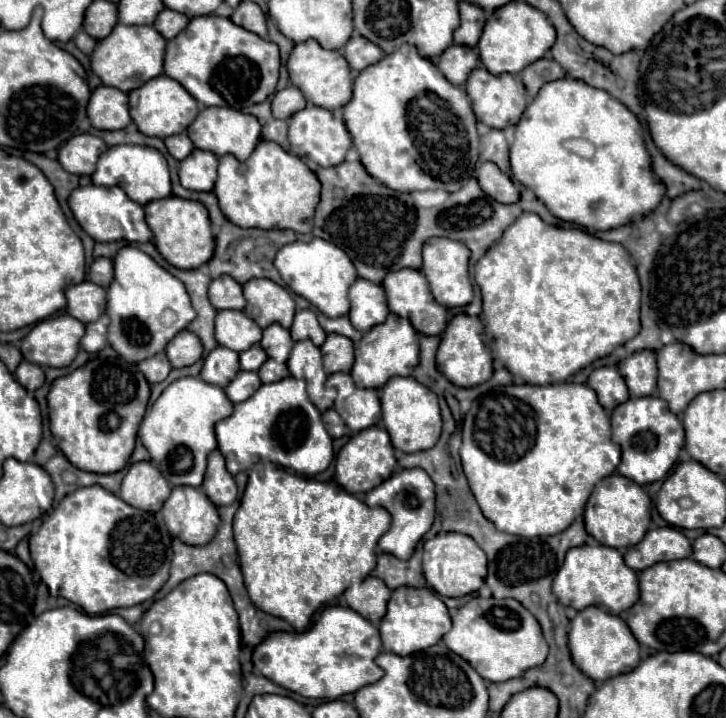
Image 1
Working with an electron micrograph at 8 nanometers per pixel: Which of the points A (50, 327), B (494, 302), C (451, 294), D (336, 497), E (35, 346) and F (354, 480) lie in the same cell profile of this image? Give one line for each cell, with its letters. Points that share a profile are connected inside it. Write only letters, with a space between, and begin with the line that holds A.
A E
B
C
D
F

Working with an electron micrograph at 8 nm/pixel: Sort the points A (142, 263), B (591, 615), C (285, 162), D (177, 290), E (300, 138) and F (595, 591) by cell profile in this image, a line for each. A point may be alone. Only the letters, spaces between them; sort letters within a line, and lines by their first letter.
A D
B
C
E
F

